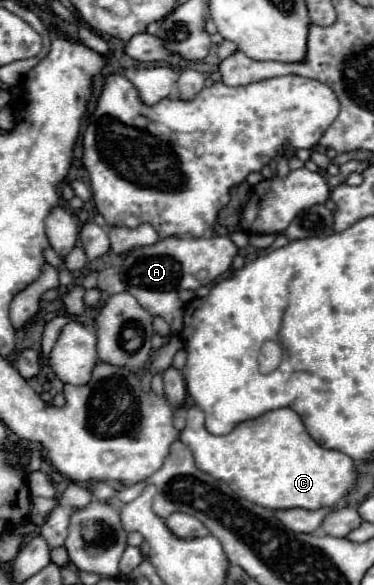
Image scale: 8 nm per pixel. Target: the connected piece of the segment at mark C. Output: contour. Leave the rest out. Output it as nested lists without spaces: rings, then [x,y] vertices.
[[[192,405],[186,411],[186,427],[180,441],[192,449],[200,471],[228,483],[236,495],[270,511],[332,507],[344,499],[356,483],[354,461],[340,451],[320,447],[306,433],[300,415],[288,407],[242,421],[228,435],[212,435],[204,427],[202,409]]]

